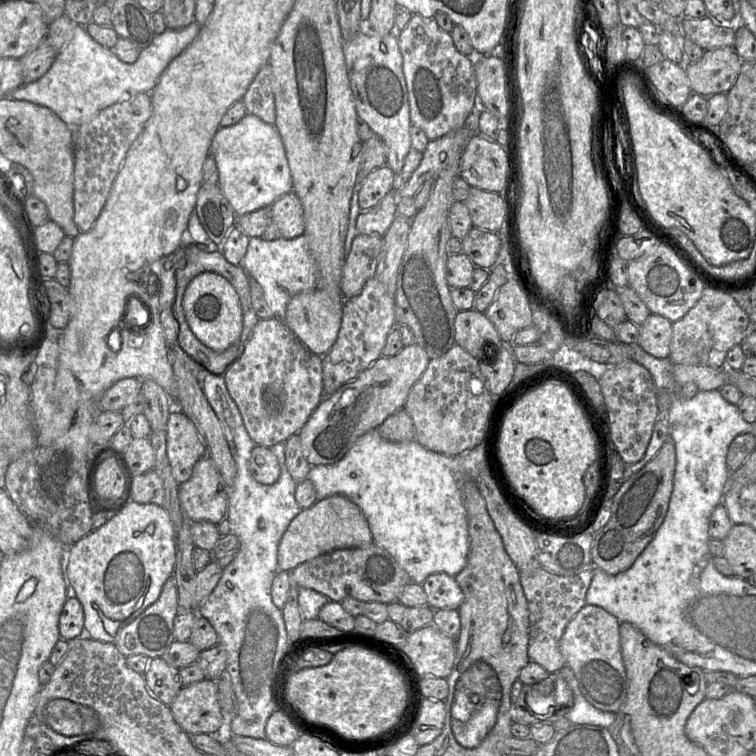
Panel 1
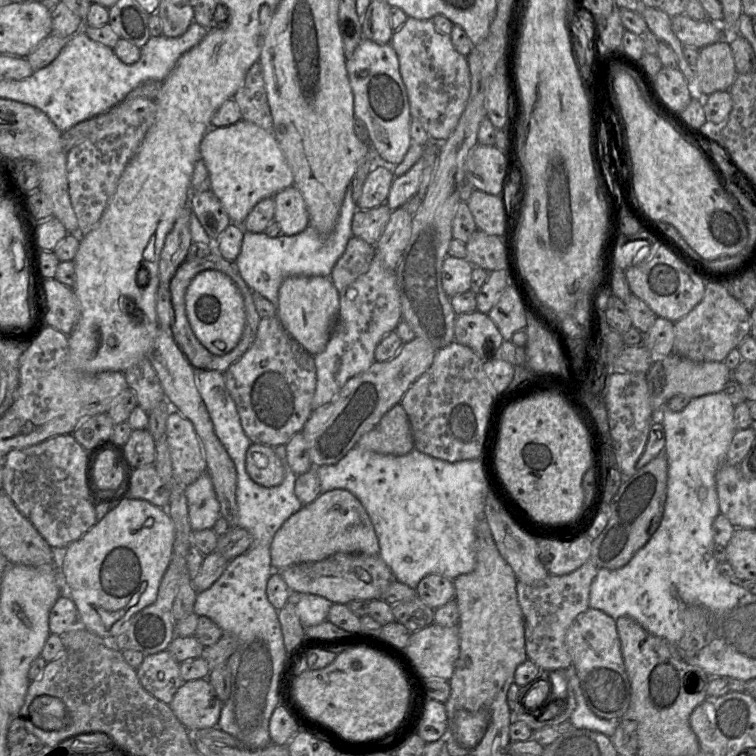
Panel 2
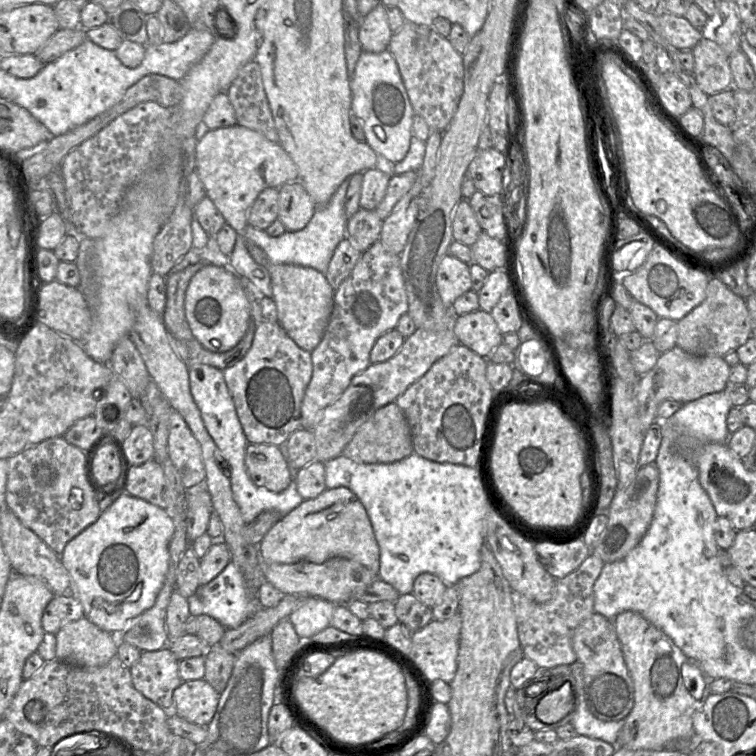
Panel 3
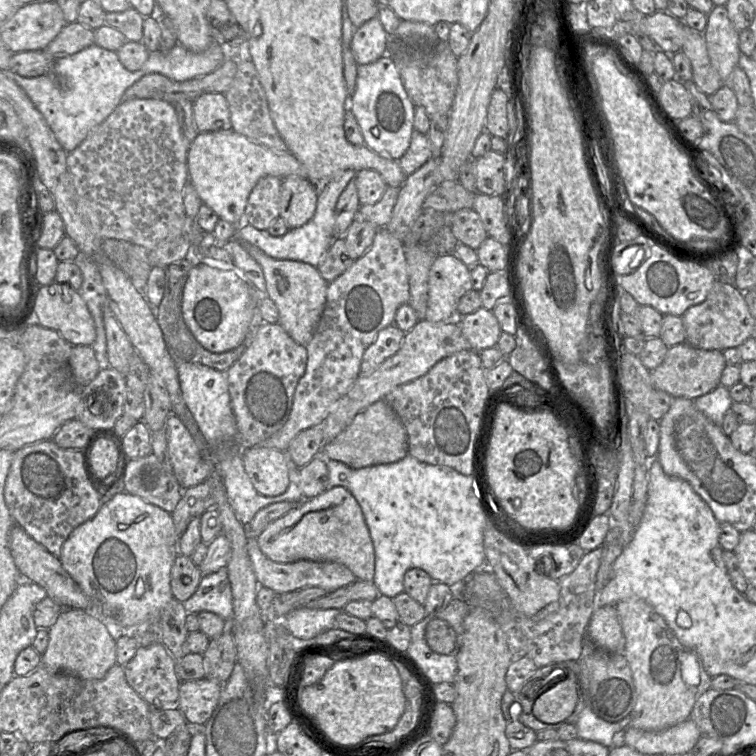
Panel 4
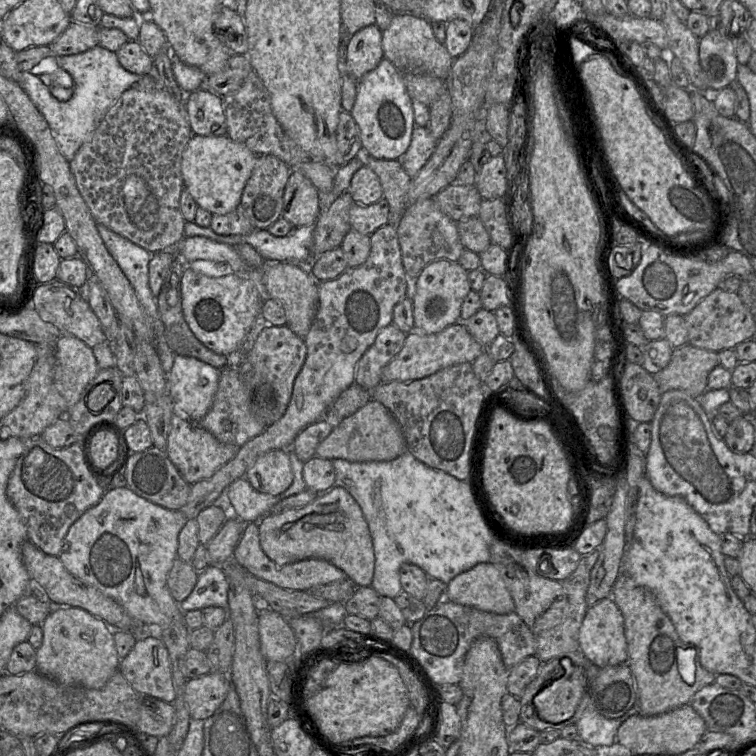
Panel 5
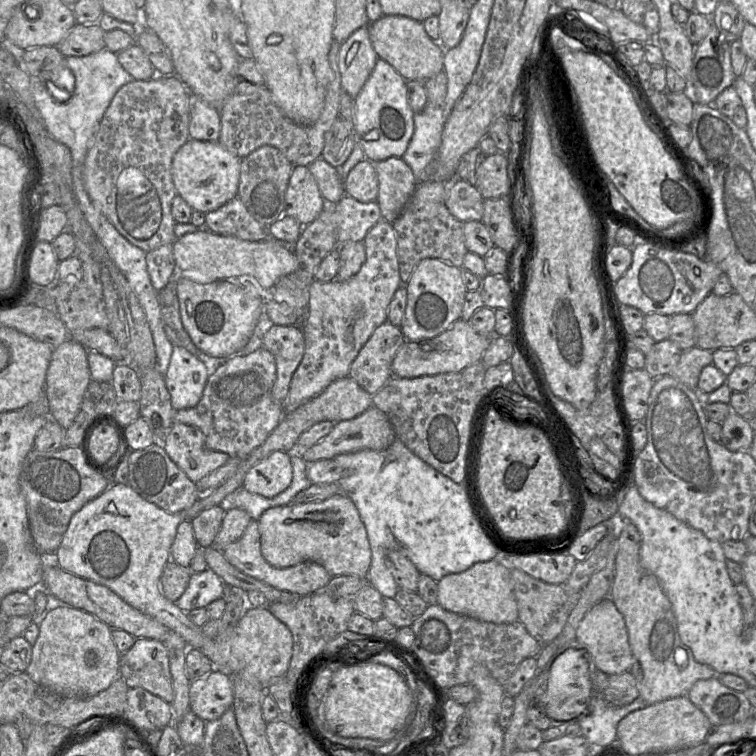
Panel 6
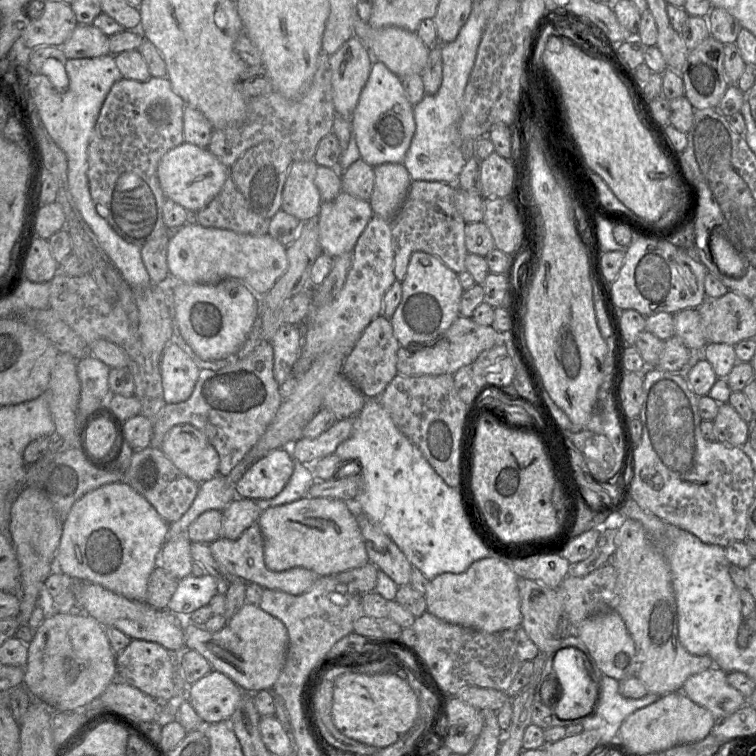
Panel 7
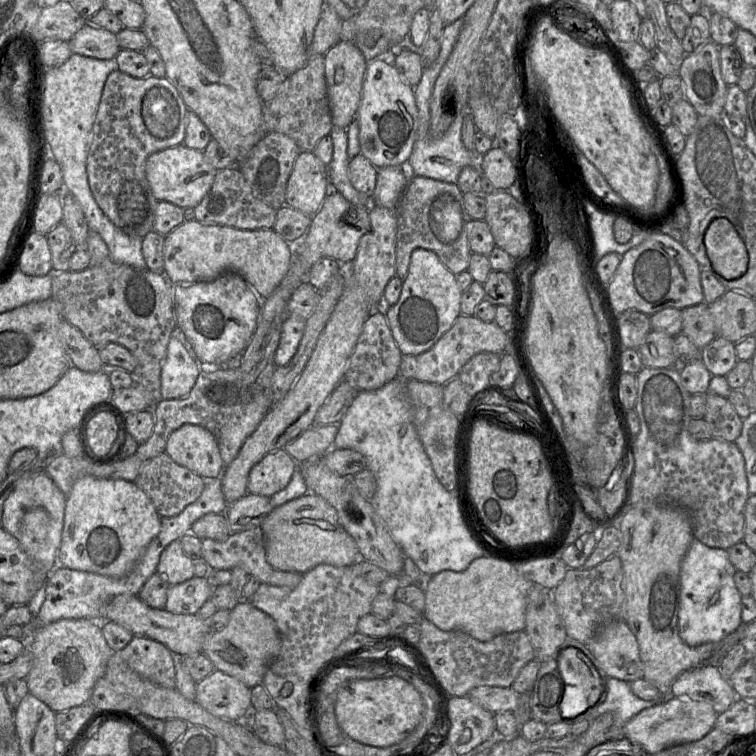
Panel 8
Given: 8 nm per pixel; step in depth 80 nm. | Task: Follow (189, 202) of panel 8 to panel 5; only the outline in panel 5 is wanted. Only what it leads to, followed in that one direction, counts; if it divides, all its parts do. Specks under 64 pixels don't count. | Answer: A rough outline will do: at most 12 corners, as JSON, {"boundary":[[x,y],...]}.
{"boundary":[[193,135],[184,189],[213,215],[236,210],[257,155],[227,135]]}

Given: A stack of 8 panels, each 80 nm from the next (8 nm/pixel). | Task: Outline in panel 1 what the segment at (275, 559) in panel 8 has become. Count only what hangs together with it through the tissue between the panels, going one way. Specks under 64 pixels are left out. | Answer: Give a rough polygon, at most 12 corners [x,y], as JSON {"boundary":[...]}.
{"boundary":[[332,495],[282,536],[278,570],[373,544],[359,507]]}

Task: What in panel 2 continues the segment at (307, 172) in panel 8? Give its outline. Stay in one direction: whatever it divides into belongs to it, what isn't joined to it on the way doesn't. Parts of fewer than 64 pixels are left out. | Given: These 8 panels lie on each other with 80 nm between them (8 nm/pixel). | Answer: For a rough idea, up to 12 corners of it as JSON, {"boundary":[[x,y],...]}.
{"boundary":[[294,186],[274,196],[274,220],[284,235],[309,225],[301,192]]}

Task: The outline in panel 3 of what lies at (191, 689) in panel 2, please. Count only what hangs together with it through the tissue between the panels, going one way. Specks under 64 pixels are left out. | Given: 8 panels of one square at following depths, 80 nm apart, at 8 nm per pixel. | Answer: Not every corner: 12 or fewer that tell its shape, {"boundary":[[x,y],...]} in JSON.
{"boundary":[[205,680],[183,681],[173,710],[207,726],[220,694]]}

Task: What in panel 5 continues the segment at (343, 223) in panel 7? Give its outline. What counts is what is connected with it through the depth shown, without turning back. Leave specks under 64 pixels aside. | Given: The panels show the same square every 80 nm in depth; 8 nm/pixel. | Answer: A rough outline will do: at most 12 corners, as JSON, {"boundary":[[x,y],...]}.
{"boundary":[[385,198],[353,203],[351,229],[371,235],[389,222]]}

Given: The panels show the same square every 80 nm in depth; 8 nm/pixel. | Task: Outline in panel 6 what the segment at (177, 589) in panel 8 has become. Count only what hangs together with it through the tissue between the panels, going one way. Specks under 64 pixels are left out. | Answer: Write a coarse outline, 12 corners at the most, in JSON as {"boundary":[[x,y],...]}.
{"boundary":[[210,568],[192,573],[174,603],[185,613],[223,597],[225,583]]}

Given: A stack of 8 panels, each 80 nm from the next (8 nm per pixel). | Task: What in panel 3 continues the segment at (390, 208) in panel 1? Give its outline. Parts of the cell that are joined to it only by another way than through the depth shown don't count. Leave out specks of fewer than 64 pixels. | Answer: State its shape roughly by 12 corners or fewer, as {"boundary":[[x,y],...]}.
{"boundary":[[359,209],[347,221],[346,238],[365,252],[380,240],[383,220]]}

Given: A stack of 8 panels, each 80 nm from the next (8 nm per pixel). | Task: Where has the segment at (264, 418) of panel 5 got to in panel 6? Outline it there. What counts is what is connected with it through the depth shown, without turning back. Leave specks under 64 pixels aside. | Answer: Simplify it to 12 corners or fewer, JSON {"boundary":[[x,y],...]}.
{"boundary":[[268,324],[276,363],[272,395],[283,403],[303,358],[299,325]]}

